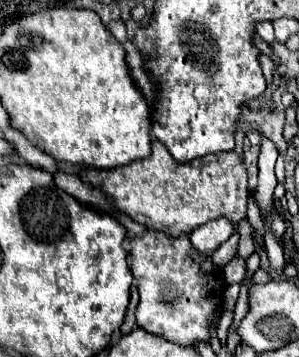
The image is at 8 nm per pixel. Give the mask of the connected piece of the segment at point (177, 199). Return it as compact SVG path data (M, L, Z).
M153 139L153 153L147 159L139 159L139 161L133 161L133 163L127 163L115 169L83 169L81 179L101 189L109 197L113 197L115 205L121 211L125 211L133 221L149 229L165 231L173 237L179 237L181 233L189 235L195 227L211 219L227 217L233 225L237 225L241 219L247 217L247 197L249 197L247 169L245 169L243 159L239 159L237 153L209 153L191 163L175 163L167 147L161 141Z

